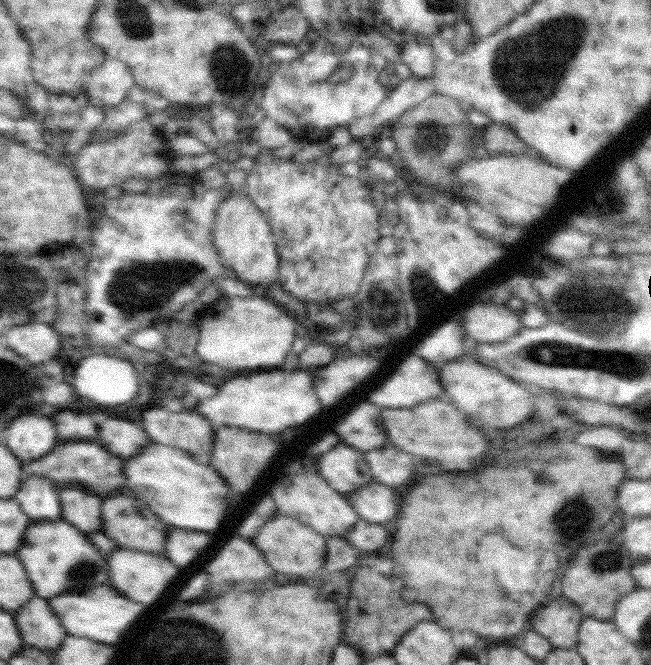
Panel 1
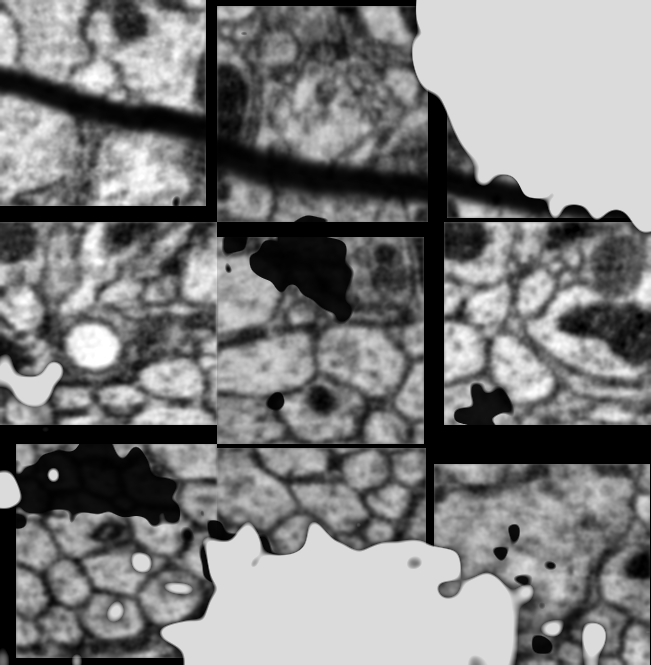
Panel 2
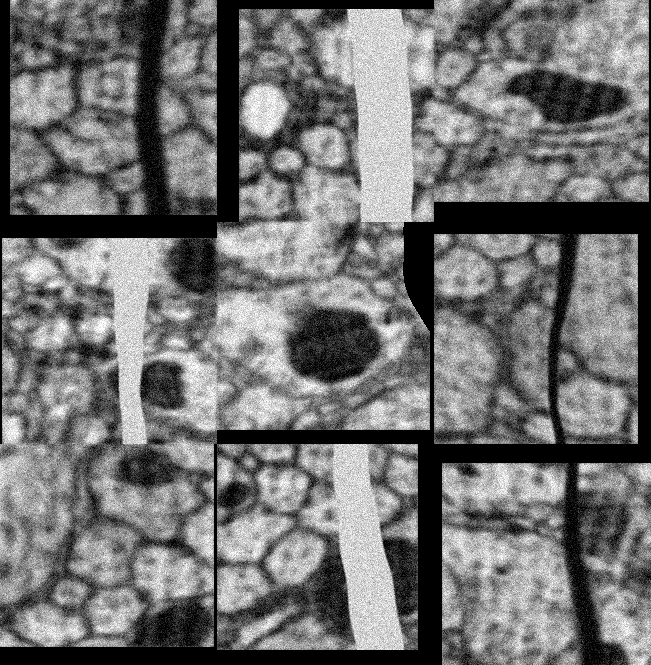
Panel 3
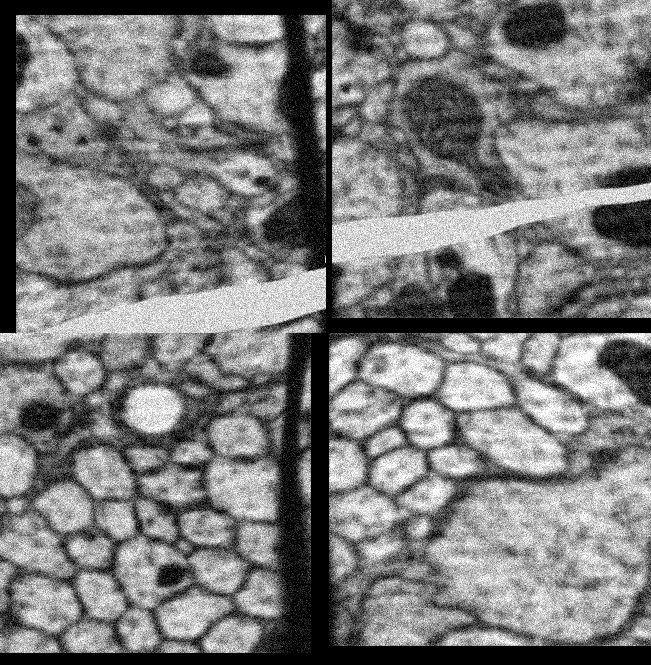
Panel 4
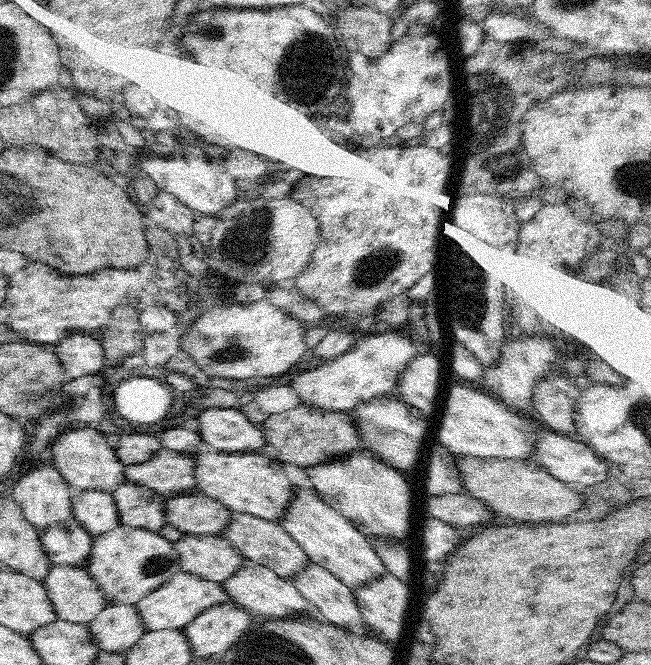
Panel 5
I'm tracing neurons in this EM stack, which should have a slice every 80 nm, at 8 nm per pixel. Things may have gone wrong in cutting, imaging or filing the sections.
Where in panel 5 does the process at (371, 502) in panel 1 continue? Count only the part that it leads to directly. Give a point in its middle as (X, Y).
(437, 536)

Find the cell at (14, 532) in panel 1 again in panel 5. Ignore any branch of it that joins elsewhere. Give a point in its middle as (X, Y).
(68, 542)

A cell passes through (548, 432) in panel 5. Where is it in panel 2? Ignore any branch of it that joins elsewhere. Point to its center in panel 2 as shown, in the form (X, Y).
(523, 377)

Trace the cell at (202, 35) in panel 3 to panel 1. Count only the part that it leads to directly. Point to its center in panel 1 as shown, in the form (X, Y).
(440, 341)

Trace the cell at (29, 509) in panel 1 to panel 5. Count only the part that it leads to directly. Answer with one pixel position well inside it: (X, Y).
(96, 509)

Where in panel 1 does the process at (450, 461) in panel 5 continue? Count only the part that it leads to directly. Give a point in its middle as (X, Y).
(359, 422)

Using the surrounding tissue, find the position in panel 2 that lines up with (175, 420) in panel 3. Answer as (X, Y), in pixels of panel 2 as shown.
(224, 210)

